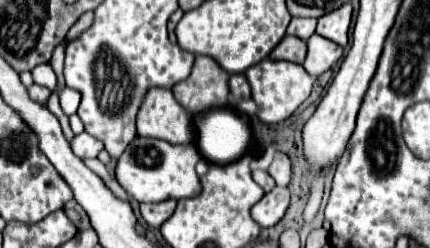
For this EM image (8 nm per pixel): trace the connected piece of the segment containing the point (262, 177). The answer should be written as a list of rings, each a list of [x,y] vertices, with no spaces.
[[[253,171],[253,179],[265,189],[265,191],[271,191],[275,187],[275,181],[273,177],[267,173],[267,171]]]

